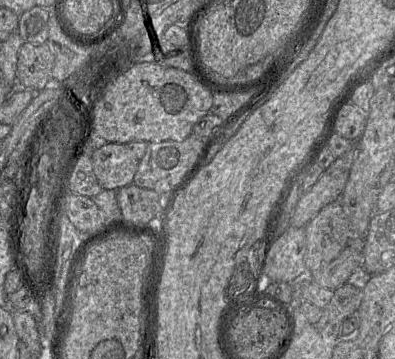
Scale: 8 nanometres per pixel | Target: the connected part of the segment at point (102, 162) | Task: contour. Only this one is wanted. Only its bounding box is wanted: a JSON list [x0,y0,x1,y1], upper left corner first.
[92,143,138,190]

